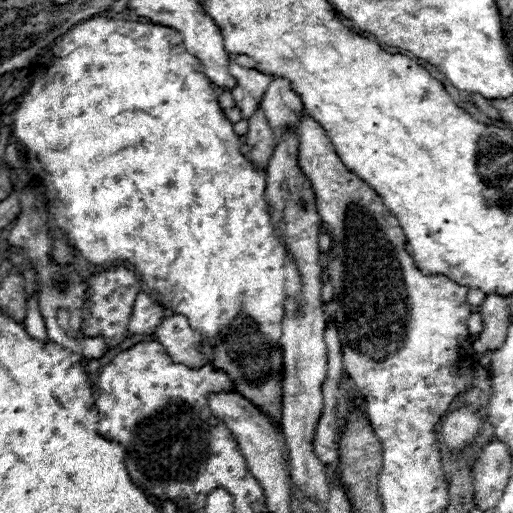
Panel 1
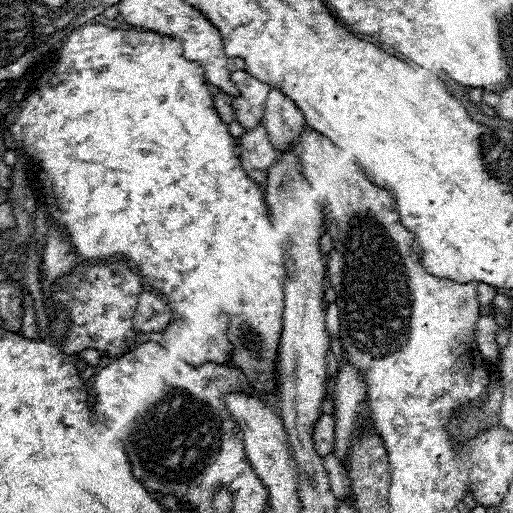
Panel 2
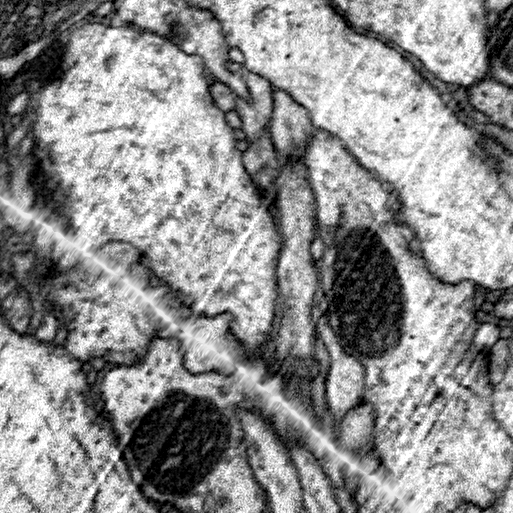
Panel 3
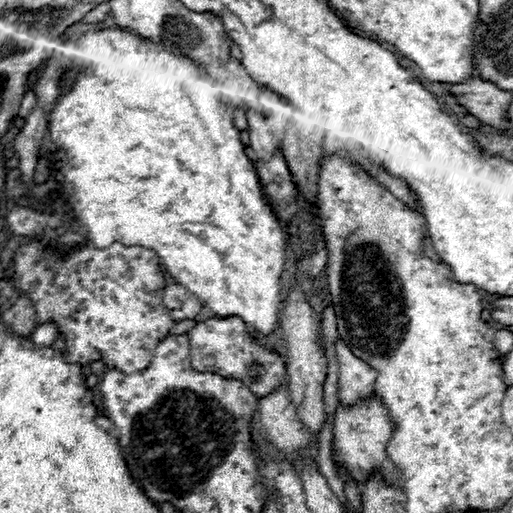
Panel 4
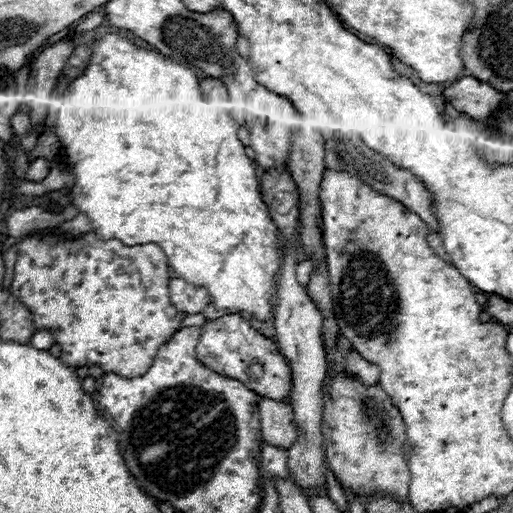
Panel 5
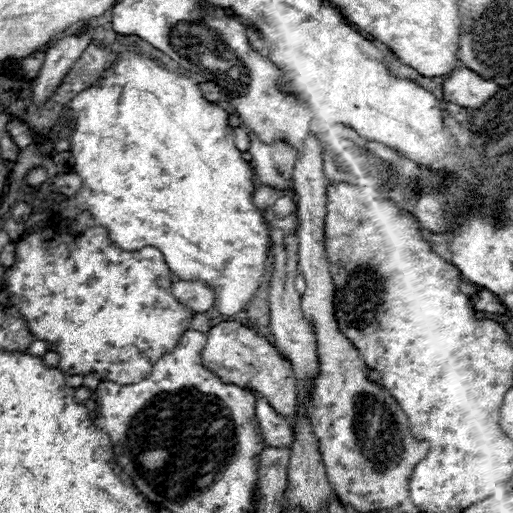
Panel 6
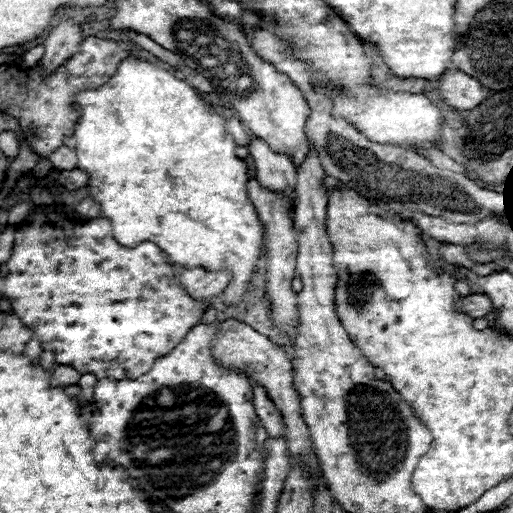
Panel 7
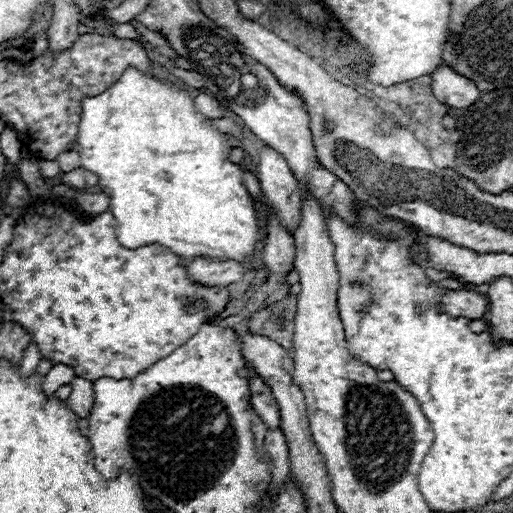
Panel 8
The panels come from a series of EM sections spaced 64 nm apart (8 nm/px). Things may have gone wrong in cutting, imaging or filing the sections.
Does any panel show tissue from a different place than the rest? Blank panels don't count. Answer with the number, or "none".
none

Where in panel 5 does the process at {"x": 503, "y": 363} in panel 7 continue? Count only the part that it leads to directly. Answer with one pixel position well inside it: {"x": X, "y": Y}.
{"x": 400, "y": 307}

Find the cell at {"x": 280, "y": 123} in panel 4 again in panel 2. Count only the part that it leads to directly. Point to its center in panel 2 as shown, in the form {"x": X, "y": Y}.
{"x": 249, "y": 106}

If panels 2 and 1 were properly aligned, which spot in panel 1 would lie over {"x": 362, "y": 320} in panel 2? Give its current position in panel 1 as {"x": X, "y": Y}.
{"x": 359, "y": 324}

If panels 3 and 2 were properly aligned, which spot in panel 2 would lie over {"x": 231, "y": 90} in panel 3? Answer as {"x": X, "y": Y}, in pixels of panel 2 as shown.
{"x": 231, "y": 97}

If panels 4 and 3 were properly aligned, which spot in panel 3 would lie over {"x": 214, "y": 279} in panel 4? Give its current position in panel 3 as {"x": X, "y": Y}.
{"x": 206, "y": 274}

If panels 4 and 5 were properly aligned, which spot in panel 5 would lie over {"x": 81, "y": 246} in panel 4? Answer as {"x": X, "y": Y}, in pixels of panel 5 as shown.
{"x": 80, "y": 244}

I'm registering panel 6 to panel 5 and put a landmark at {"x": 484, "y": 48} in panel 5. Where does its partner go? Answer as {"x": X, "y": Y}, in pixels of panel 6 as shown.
{"x": 486, "y": 43}

